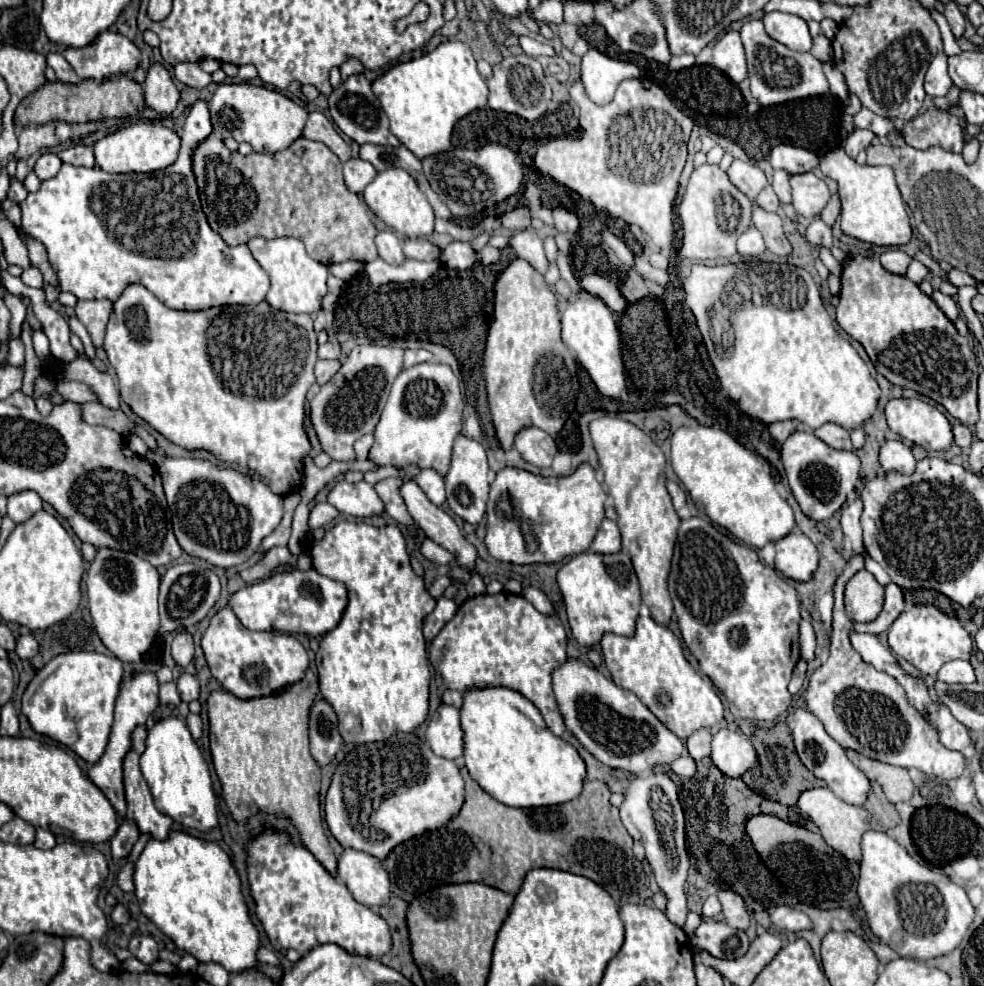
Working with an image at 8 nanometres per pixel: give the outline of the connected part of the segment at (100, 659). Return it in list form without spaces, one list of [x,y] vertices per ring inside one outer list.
[[[98,652],[60,654],[30,680],[22,694],[22,714],[28,716],[38,734],[54,738],[74,750],[88,764],[96,764],[108,744],[122,676],[124,666],[116,656]]]

